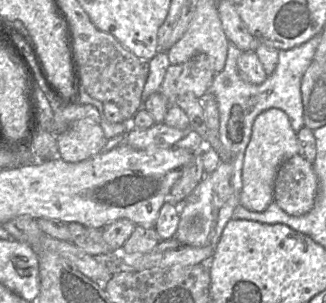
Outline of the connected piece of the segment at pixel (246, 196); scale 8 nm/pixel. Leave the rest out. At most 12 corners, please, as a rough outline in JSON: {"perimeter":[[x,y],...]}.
{"perimeter":[[278,108],[260,113],[245,151],[240,205],[264,211],[279,167],[298,153]]}

